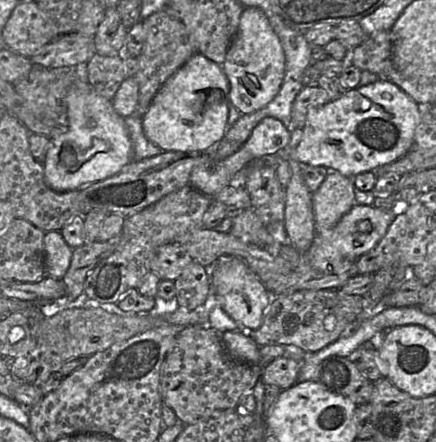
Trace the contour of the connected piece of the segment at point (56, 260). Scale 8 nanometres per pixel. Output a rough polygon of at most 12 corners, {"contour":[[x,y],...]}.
{"contour":[[60,231],[44,236],[46,276],[61,280],[73,249]]}

